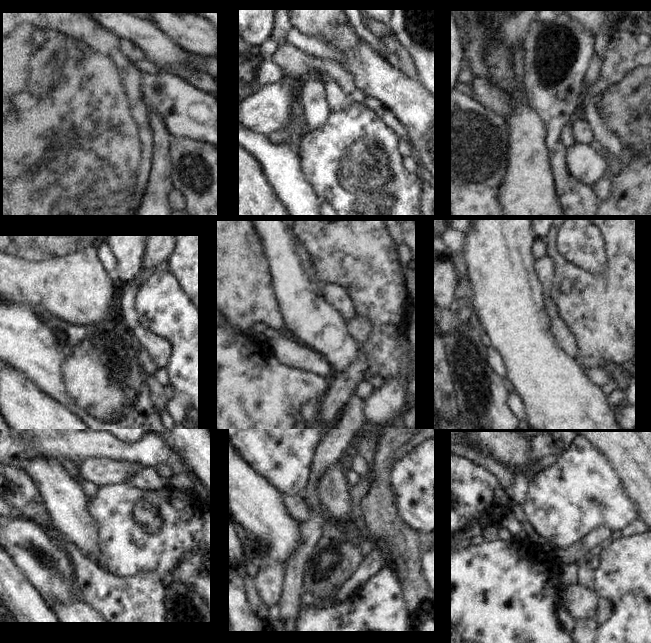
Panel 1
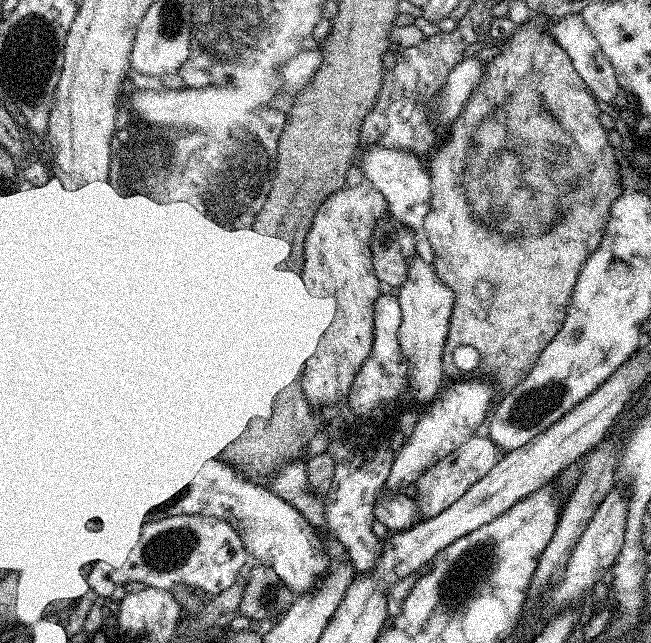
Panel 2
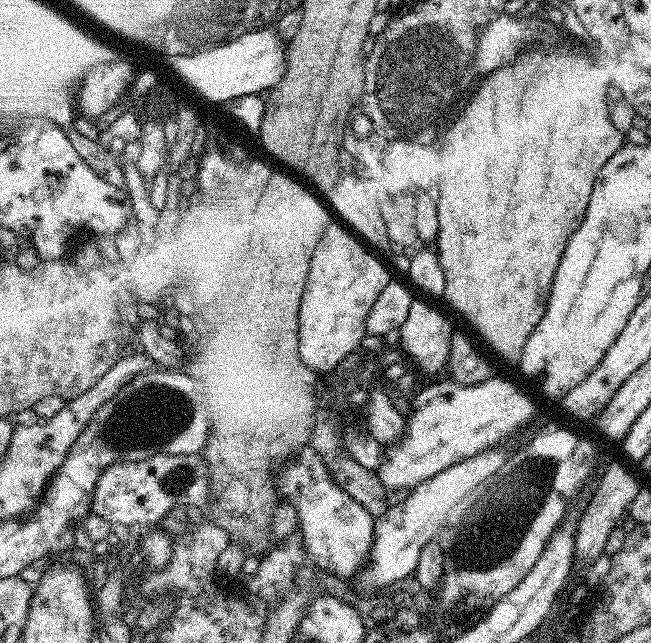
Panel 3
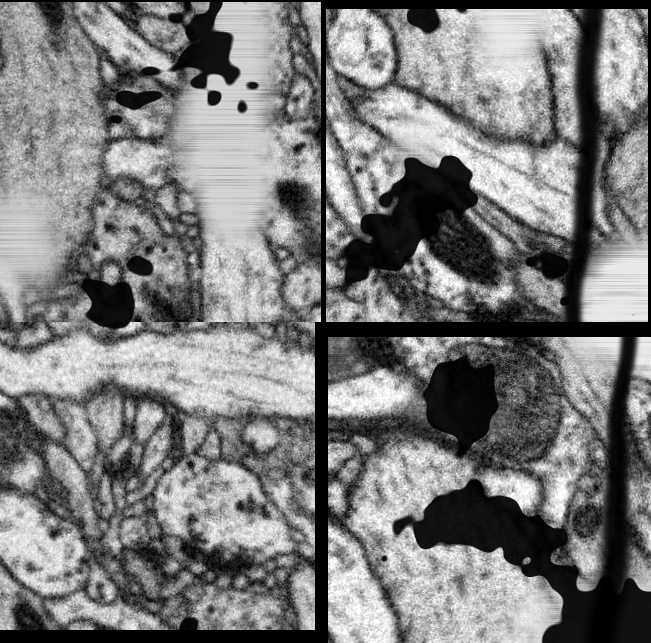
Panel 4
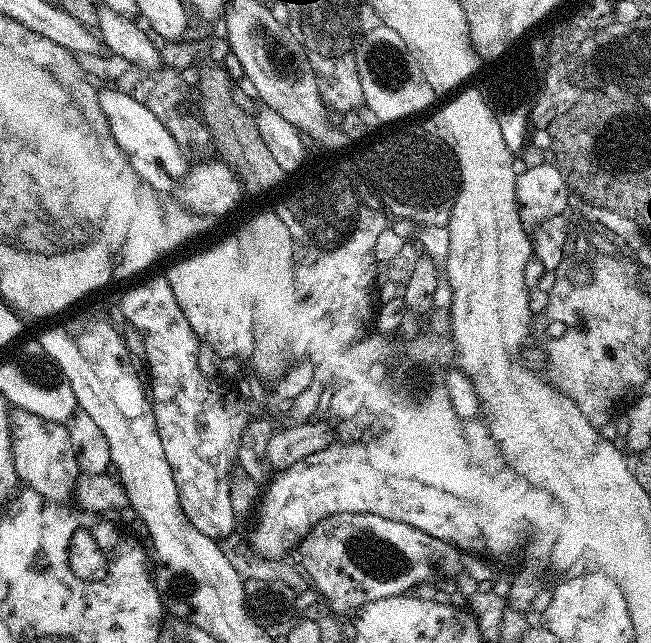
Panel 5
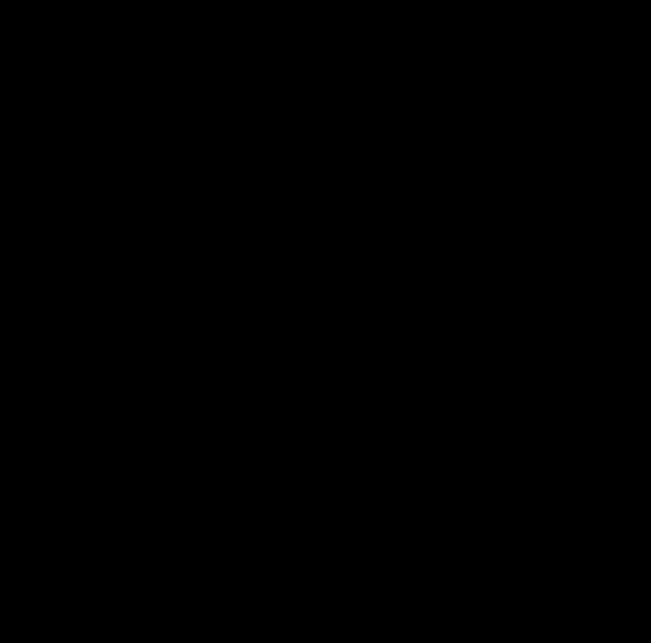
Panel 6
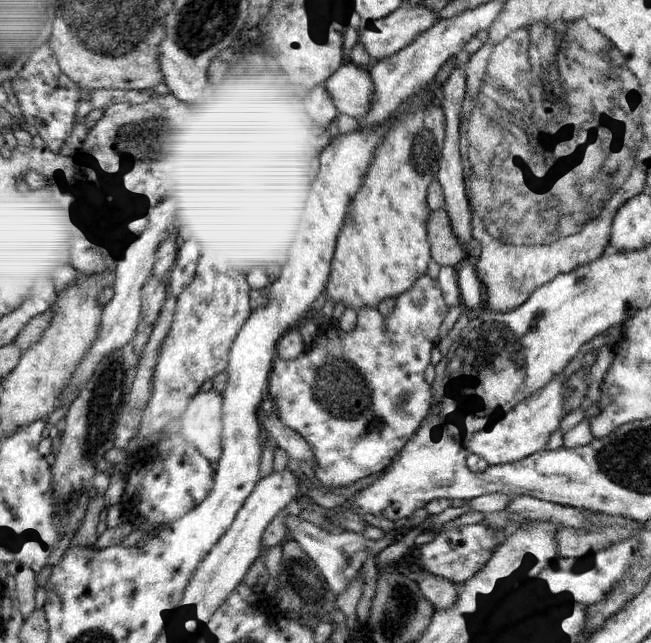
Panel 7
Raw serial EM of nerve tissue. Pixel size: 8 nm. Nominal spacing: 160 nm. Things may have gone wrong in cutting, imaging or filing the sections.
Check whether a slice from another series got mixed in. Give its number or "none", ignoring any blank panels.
none

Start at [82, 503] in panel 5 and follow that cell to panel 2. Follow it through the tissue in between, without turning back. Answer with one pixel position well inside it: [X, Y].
[396, 511]

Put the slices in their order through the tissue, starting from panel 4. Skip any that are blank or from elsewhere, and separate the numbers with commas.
4, 3, 2, 5, 1, 7

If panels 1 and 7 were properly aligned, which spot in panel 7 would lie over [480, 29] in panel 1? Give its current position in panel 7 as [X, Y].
[132, 29]

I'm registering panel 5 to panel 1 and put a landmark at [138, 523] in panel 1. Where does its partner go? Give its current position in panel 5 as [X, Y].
[72, 564]

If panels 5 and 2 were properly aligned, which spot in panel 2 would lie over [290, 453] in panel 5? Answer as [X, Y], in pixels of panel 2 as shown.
[247, 466]

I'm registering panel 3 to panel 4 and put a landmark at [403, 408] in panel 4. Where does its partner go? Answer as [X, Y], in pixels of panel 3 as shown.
[531, 58]

